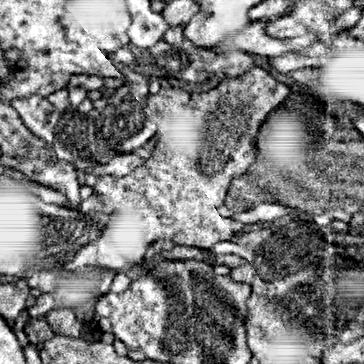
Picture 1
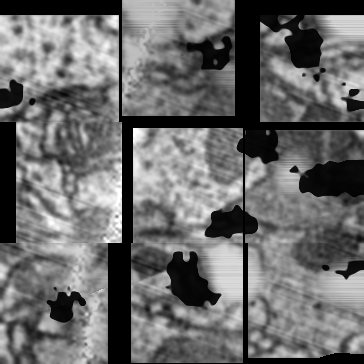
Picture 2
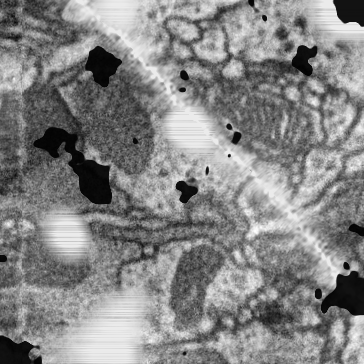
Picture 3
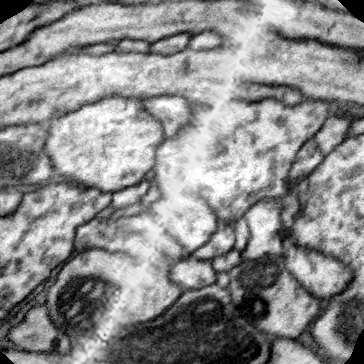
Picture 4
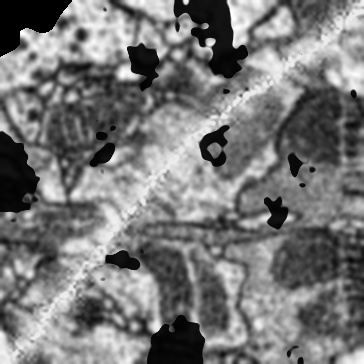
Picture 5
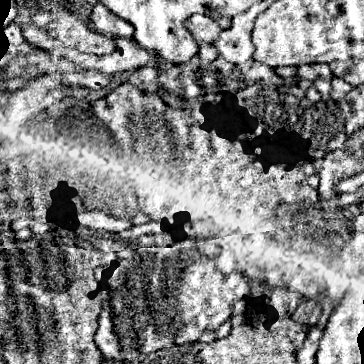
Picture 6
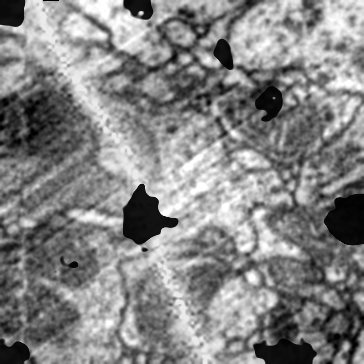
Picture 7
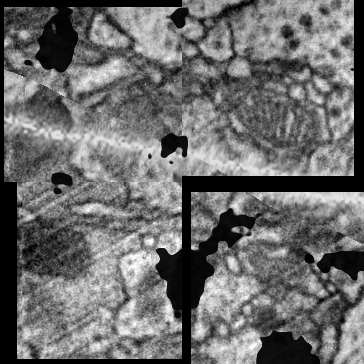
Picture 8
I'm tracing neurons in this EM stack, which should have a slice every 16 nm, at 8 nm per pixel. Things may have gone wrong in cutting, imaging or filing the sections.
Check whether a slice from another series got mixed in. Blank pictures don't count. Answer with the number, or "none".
4

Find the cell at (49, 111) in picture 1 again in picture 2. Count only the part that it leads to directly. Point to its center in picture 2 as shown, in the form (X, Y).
(28, 127)

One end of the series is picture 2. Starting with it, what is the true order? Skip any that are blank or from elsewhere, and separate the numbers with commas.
2, 3, 8, 5, 7, 6, 1

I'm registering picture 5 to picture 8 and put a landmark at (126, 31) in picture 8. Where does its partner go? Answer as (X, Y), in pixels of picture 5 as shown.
(256, 21)

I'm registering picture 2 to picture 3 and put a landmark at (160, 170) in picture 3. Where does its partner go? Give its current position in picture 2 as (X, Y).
(197, 180)

